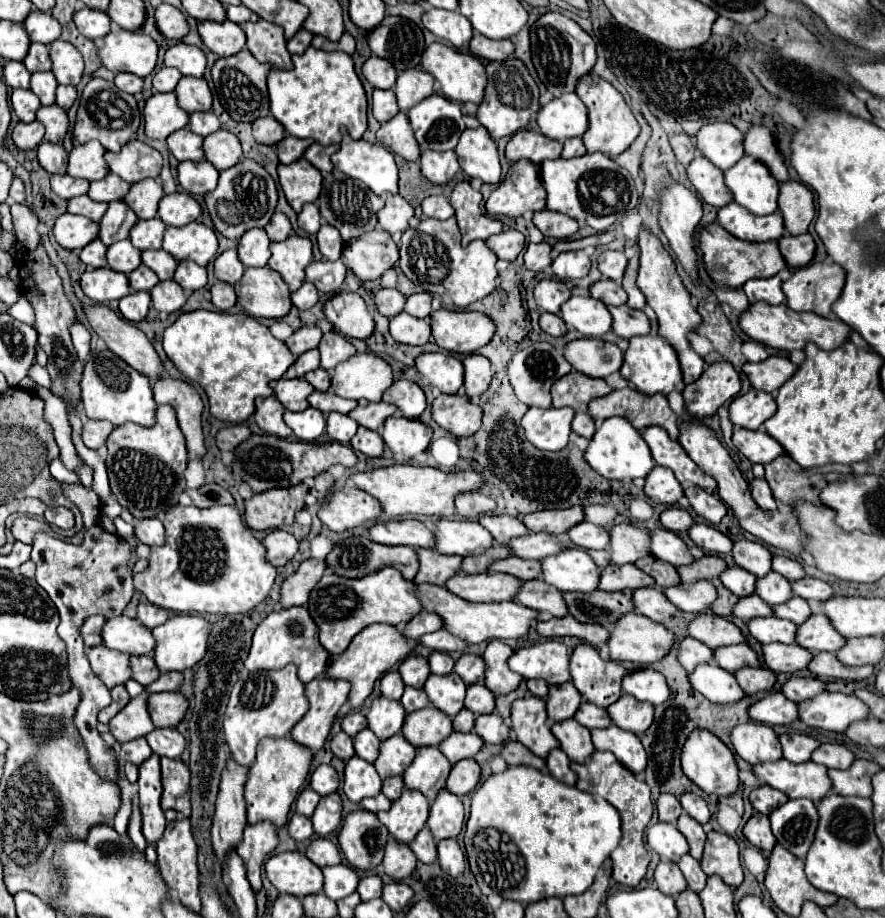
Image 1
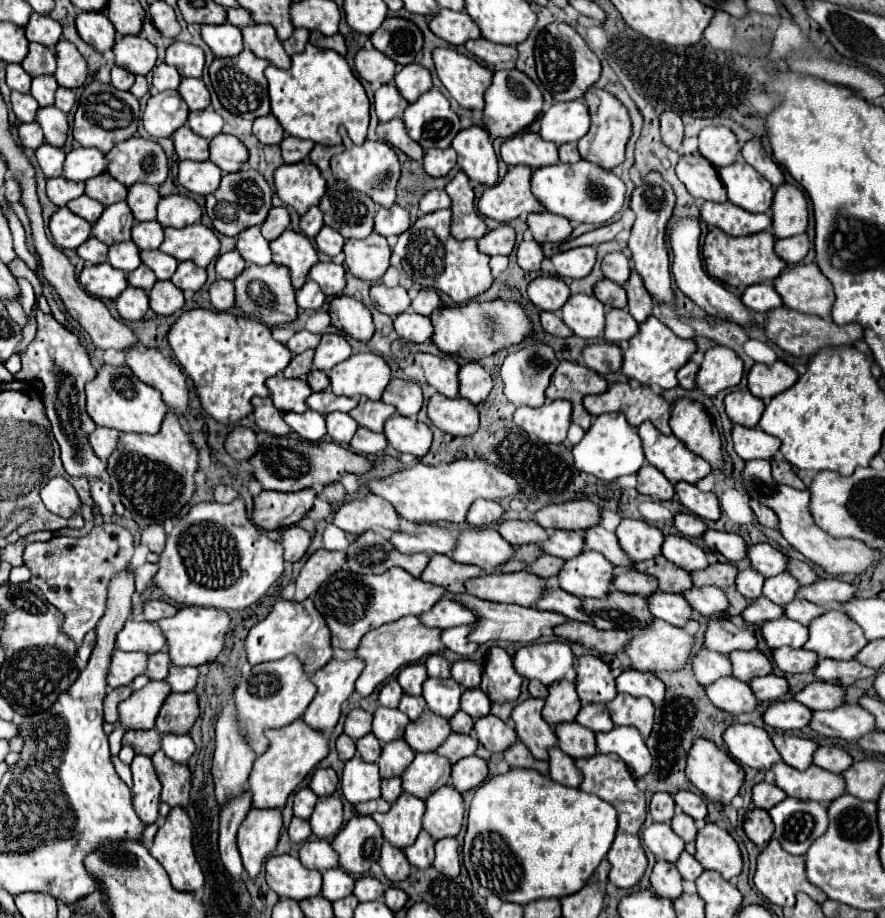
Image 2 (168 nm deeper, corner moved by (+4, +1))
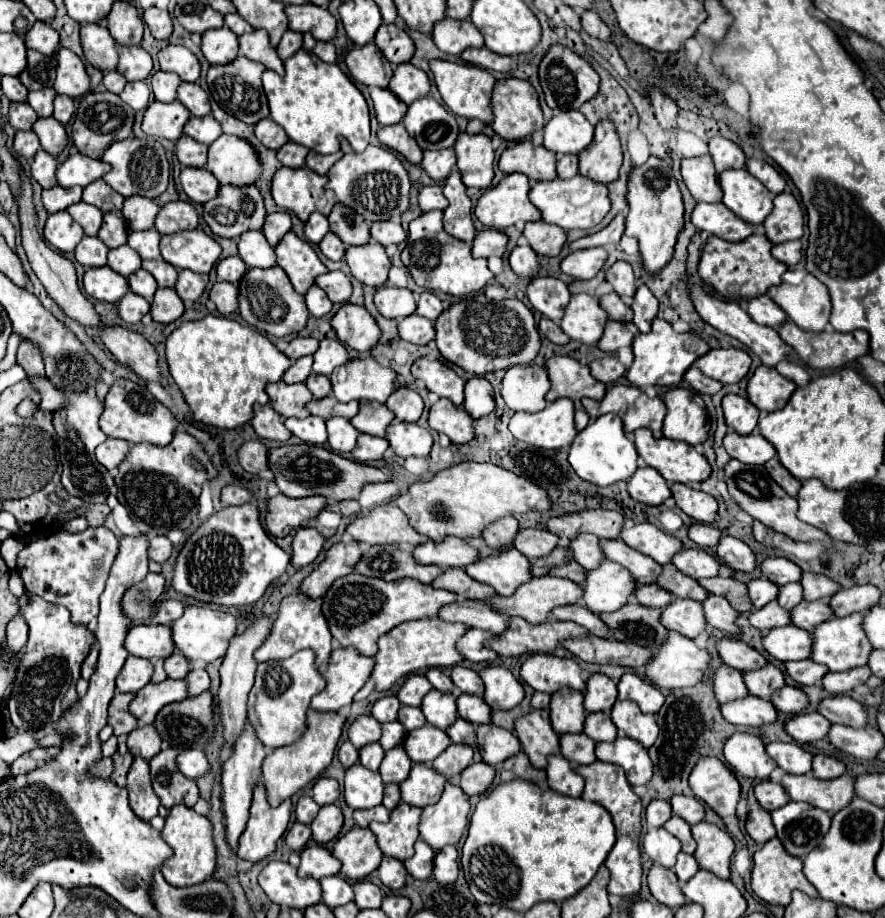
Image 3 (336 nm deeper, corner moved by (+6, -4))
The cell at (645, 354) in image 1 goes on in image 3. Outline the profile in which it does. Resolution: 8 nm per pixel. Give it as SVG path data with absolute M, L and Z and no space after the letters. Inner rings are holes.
M655 318L653 328L647 334L637 334L633 340L633 354L635 360L631 368L627 370L627 380L635 384L637 388L645 388L649 384L653 386L675 386L683 380L683 374L689 370L689 366L703 354L709 352L709 344L695 332L679 334L671 328L669 322Z

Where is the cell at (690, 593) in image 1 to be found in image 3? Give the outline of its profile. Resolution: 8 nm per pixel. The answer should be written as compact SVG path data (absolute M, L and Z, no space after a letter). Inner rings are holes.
M711 594L703 602L703 608L705 608L705 618L713 628L719 628L721 632L725 632L729 636L735 636L735 638L741 634L741 628L737 626L739 612L733 610L731 604L723 596L713 596Z

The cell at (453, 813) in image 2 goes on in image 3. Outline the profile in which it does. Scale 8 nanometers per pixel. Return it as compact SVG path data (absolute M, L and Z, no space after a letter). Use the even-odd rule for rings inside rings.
M447 782L441 800L425 806L419 822L419 838L433 850L457 844L463 836L469 818L469 796L455 784Z

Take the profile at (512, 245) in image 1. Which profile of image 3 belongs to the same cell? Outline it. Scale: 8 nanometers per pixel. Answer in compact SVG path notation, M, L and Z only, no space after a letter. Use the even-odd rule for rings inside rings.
M481 230L473 240L473 256L475 258L489 258L489 256L503 256L507 248L507 236L499 230Z

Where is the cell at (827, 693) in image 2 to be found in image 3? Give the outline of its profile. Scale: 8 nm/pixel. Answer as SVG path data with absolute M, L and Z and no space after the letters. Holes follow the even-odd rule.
M845 694L825 698L819 704L817 712L823 714L831 724L845 724L851 728L863 728L869 724L865 708L857 700L853 700Z

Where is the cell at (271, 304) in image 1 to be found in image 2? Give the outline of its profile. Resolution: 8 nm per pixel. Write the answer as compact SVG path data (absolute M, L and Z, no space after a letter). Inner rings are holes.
M247 265L243 273L233 281L235 283L235 293L237 293L237 303L239 307L257 319L261 319L265 325L275 327L283 323L291 323L297 317L297 303L295 303L295 289L291 287L289 281L289 269L283 265Z

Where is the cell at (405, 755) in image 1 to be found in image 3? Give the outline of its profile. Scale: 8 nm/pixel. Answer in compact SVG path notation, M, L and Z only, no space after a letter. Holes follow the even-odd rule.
M403 748L389 750L379 768L385 784L391 784L391 782L401 784L409 776L409 770L411 770L411 760Z

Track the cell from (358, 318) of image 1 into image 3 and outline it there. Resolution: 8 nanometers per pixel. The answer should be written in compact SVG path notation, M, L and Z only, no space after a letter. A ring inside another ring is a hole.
M349 302L339 308L331 320L331 326L337 332L337 338L357 352L369 352L381 336L375 318L363 306Z

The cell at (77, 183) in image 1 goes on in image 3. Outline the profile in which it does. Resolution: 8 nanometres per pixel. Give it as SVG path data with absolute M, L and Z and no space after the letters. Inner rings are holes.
M55 186L55 188L49 188L49 190L43 190L43 204L45 204L47 212L53 214L53 212L69 208L71 204L81 202L81 194L83 194L81 186L75 186L75 188Z

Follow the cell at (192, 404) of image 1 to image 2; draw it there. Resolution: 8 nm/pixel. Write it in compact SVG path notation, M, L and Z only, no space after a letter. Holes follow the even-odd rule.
M135 345L125 353L125 359L131 371L143 383L155 387L161 393L161 399L169 411L175 411L179 415L185 415L189 411L187 379L171 357L165 357L157 349L139 351Z

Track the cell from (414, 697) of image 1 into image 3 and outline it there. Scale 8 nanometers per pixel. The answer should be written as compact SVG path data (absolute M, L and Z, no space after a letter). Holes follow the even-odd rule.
M401 706L399 710L399 722L407 728L407 730L415 730L425 726L425 716L421 712L421 708L413 708L413 706Z

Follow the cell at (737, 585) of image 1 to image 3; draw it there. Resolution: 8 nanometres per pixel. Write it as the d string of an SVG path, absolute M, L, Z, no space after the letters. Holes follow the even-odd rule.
M767 578L751 580L747 584L747 588L749 588L749 596L751 596L755 608L763 608L765 604L777 600L777 596L779 596L779 588L775 584L771 584L771 580L767 580Z

